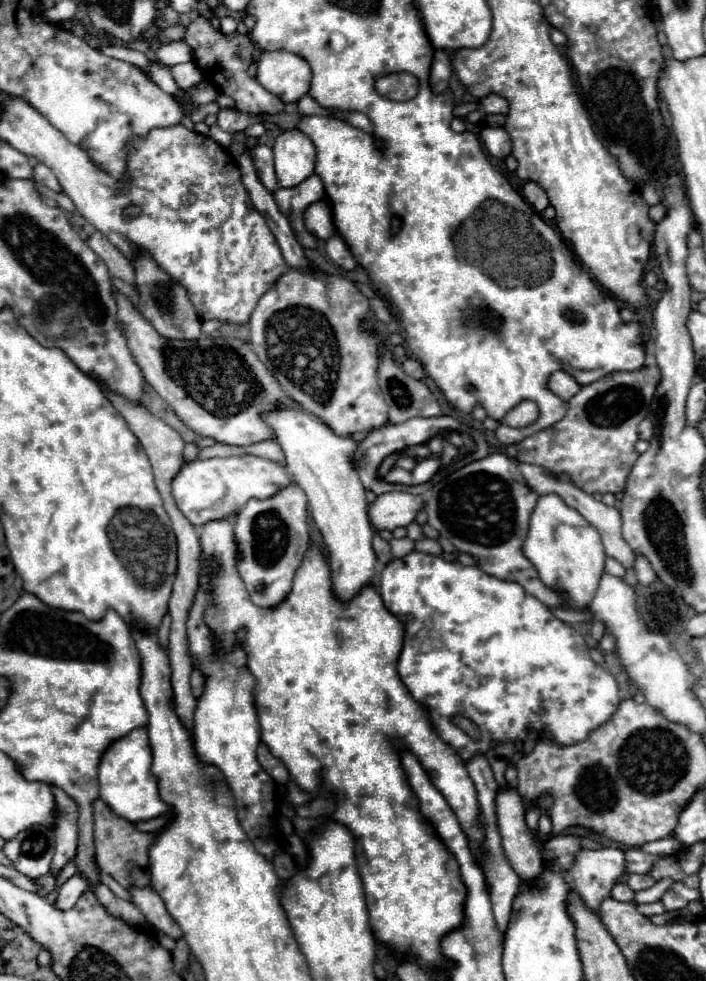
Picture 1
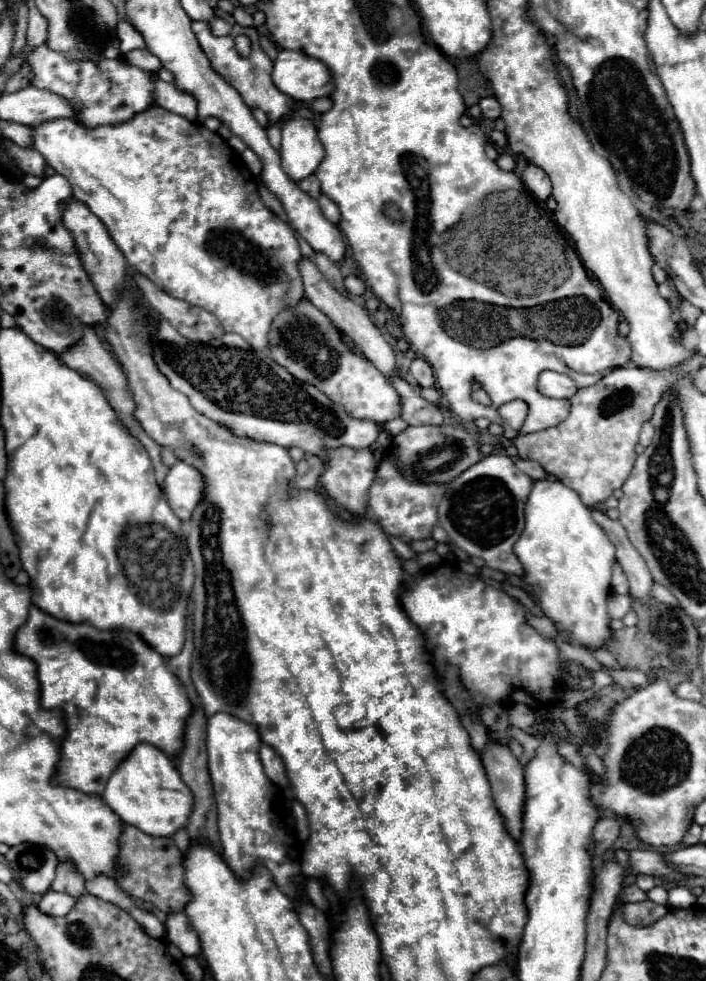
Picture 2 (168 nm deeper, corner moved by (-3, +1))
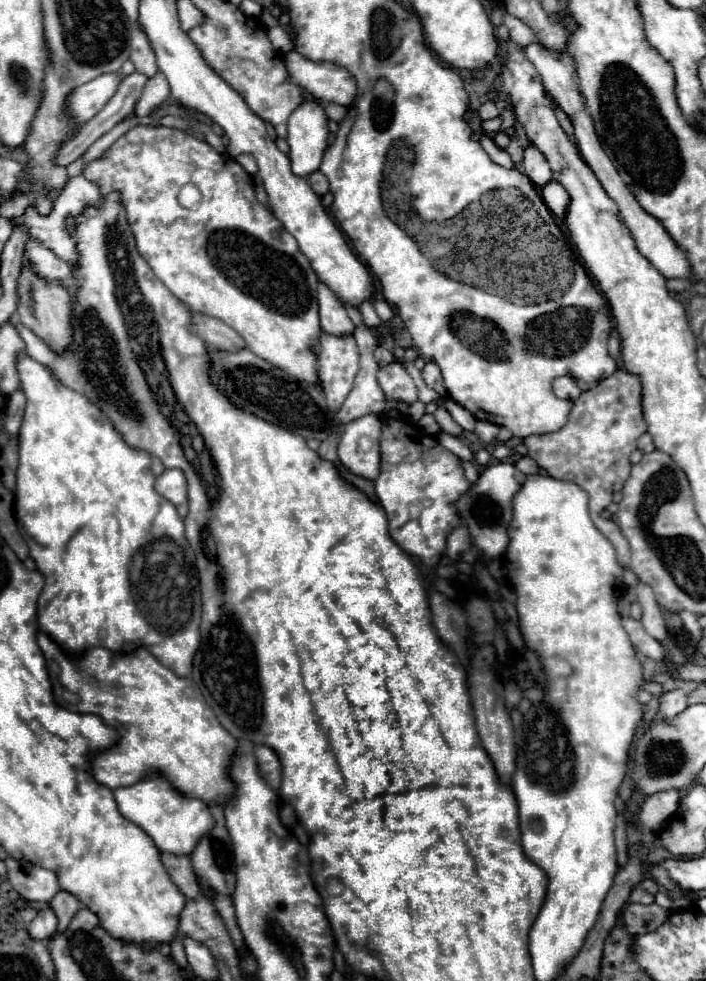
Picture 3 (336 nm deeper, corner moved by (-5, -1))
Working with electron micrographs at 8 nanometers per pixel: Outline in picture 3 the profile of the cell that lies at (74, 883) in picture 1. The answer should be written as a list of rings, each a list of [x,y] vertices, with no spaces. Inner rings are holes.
[[[49,907],[39,911],[37,917],[29,925],[31,939],[39,939],[39,941],[45,941],[45,939],[53,937],[55,931],[57,931],[57,917],[53,917],[53,911]]]

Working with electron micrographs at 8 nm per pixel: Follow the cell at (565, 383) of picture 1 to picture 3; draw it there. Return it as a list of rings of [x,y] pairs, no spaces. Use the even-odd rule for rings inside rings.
[[[557,377],[553,381],[553,393],[561,399],[569,399],[575,401],[581,395],[581,389],[577,385],[577,381],[573,377]]]

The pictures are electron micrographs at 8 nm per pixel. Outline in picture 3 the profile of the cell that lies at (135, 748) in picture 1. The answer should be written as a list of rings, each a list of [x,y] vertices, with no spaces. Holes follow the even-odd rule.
[[[159,775],[147,777],[145,781],[139,781],[137,785],[131,785],[131,787],[115,789],[115,799],[117,799],[119,811],[129,821],[133,821],[135,825],[139,825],[155,841],[155,845],[163,853],[191,855],[193,849],[197,847],[199,839],[205,833],[209,833],[213,829],[213,825],[215,825],[215,819],[213,819],[209,807],[203,801],[187,799],[187,797],[179,795]]]

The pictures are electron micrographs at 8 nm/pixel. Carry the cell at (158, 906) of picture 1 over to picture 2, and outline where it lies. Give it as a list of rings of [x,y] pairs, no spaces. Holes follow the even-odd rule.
[[[181,911],[167,915],[165,929],[167,941],[175,943],[183,955],[199,955],[199,939],[195,939],[195,931],[191,931],[191,925]]]

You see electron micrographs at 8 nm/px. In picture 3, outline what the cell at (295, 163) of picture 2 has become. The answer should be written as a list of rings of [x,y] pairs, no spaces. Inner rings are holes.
[[[303,101],[291,113],[287,143],[291,147],[289,159],[291,159],[291,169],[293,169],[295,175],[307,177],[307,175],[311,175],[311,173],[315,173],[319,169],[323,153],[327,151],[327,143],[329,143],[329,117],[325,115],[325,109],[323,109],[321,103],[317,103],[317,101]]]

